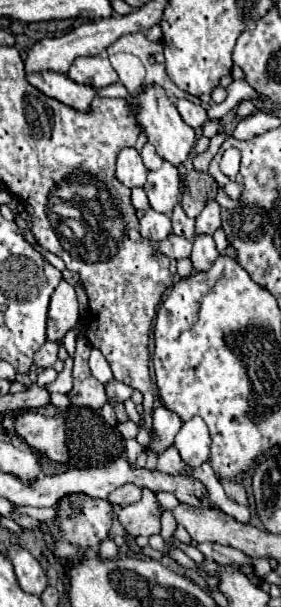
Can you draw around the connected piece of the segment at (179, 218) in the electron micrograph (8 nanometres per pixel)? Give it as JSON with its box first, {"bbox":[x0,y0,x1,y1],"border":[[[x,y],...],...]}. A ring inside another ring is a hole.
{"bbox":[171,204,195,240],"border":[[[177,204],[177,206],[173,208],[171,222],[173,222],[173,234],[183,236],[183,238],[187,238],[187,240],[193,240],[193,236],[195,236],[195,220],[189,218],[189,216],[183,212],[181,204]]]}

